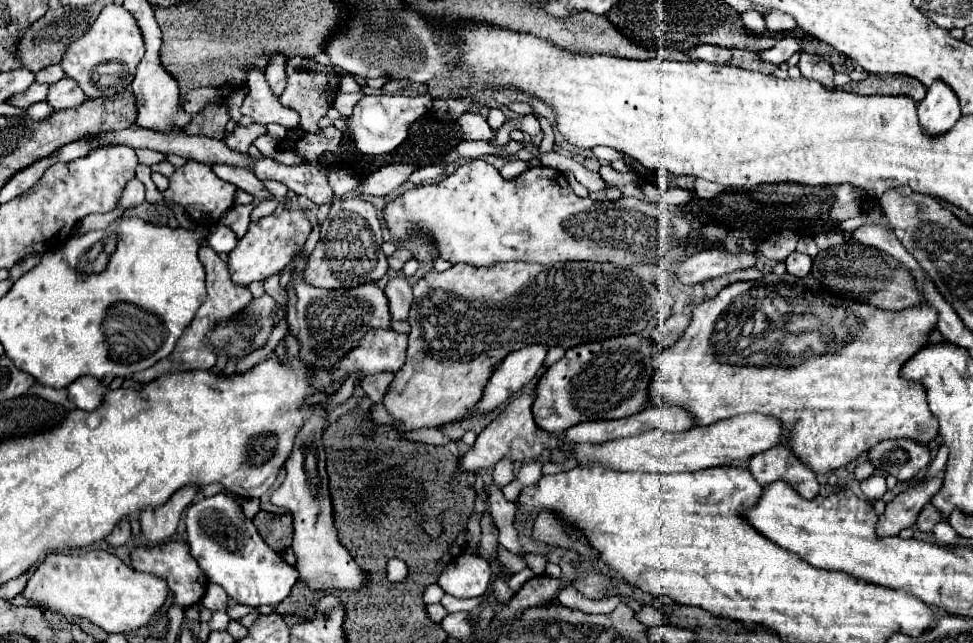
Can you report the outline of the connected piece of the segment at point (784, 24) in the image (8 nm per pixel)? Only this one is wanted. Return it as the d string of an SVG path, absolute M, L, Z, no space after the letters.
M773 11L769 15L765 15L767 21L767 29L771 33L783 33L783 31L793 31L797 27L797 23L793 21L793 17L781 13L781 11Z

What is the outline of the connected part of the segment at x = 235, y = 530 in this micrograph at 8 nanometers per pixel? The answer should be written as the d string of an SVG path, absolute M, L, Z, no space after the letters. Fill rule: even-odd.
M213 495L195 501L185 511L185 523L191 555L197 559L209 583L221 585L235 603L247 607L275 607L289 597L299 579L297 569L287 565L283 557L261 539L253 521L243 515L241 505L231 497Z

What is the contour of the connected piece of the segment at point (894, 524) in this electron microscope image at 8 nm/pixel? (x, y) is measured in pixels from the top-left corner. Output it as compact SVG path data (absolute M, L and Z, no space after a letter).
M939 471L935 477L915 481L915 485L901 491L897 497L887 501L883 515L877 521L877 533L881 537L897 535L905 527L913 527L921 509L935 497L943 485L945 473Z

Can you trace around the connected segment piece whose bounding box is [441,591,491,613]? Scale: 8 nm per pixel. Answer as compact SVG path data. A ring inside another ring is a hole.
M487 591L483 597L477 597L477 599L455 599L453 595L443 595L441 605L443 605L449 613L453 613L453 611L471 611L471 609L483 605L485 599L489 597L489 593L491 593L491 591Z

